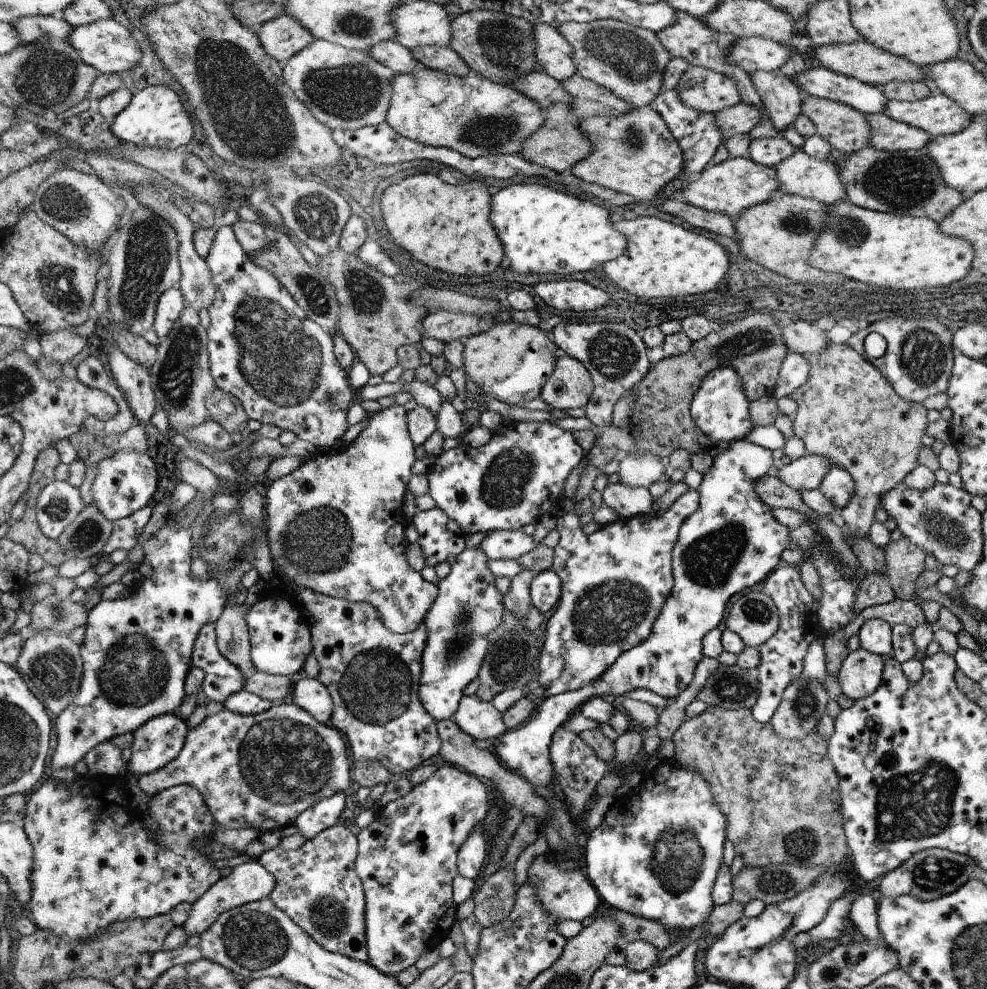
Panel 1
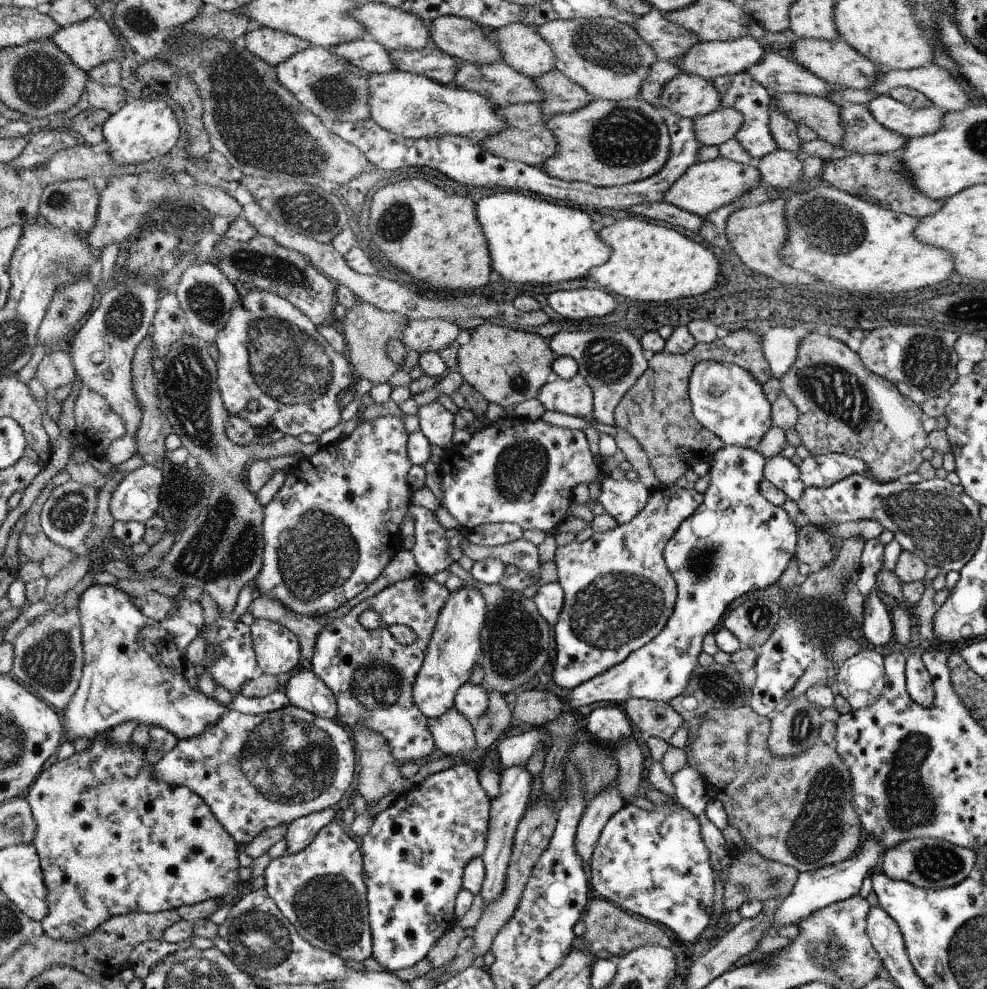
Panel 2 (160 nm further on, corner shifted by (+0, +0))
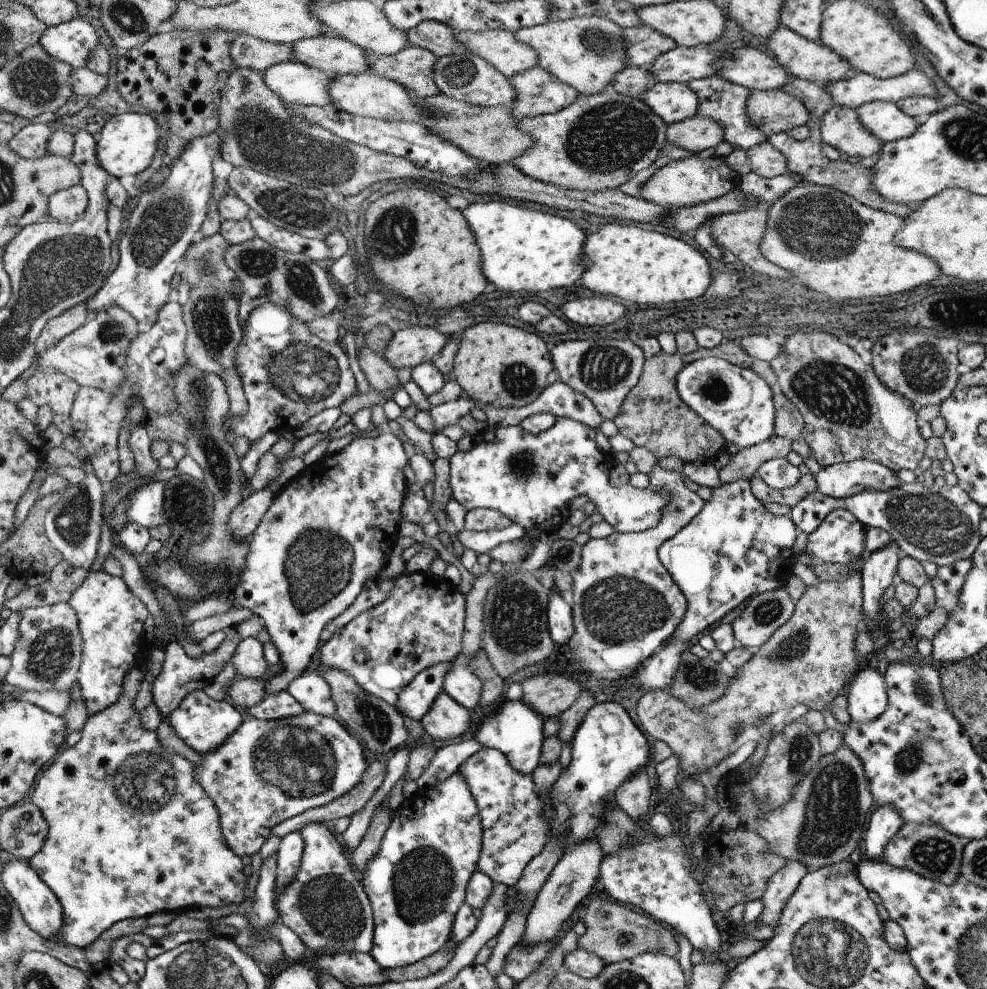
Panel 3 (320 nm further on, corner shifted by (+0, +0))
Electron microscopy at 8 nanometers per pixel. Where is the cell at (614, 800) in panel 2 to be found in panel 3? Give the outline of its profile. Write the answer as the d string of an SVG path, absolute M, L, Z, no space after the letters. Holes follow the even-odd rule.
M585 841L580 843L571 851L561 856L556 866L550 872L546 882L539 890L533 907L529 910L526 917L524 934L520 940L522 945L529 943L550 943L558 940L562 933L564 922L570 918L570 915L584 898L588 897L592 886L599 877L599 864L605 857L601 845L596 841Z

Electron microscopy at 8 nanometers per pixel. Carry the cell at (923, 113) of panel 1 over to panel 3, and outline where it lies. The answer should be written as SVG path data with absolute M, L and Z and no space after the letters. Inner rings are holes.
M872 101L856 109L862 125L883 143L906 138L917 129L920 120L904 114L896 103Z

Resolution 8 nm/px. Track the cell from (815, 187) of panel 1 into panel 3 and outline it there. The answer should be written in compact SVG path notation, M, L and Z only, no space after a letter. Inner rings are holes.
M766 140L746 151L750 168L764 178L788 173L786 157Z

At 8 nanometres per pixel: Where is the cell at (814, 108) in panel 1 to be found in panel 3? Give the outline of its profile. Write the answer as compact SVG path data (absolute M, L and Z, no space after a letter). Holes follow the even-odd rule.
M782 89L753 90L745 106L749 124L761 130L766 139L771 134L788 133L794 127L806 125L809 110L795 96Z

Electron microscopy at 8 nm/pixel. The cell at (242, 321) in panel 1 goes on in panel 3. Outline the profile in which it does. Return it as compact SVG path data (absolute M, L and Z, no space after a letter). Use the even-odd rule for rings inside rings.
M264 303L255 307L245 323L246 334L237 349L235 368L240 374L242 388L248 402L248 413L243 418L234 416L230 428L238 437L246 437L251 442L260 441L268 433L278 431L294 432L303 422L324 409L339 407L346 398L356 394L354 374L350 370L350 360L341 342L326 343L313 335L287 307Z

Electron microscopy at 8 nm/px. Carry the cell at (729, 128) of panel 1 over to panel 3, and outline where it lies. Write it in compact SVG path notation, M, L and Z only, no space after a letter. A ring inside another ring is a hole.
M690 117L667 126L666 141L686 149L692 155L716 148L723 140L723 126L711 118Z

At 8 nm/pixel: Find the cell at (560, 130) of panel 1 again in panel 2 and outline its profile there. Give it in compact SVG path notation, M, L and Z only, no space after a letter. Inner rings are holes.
M518 103L498 107L498 116L506 120L506 128L498 134L492 134L484 140L482 147L494 156L509 160L520 161L528 166L541 166L541 164L558 150L558 140L548 128L546 114L542 114L538 103Z

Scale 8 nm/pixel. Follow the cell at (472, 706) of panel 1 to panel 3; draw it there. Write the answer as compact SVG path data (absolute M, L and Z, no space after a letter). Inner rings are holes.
M459 659L451 666L451 671L445 674L443 690L458 704L475 713L483 691L483 684L471 668Z

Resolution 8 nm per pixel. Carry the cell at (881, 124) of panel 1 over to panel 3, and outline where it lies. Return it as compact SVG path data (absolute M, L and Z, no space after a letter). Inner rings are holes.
M834 105L821 120L821 142L837 148L846 159L877 156L882 142L859 121L855 109Z

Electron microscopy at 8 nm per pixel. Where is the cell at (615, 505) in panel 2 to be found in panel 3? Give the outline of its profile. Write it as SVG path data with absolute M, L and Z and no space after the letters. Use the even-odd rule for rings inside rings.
M556 417L554 424L532 435L522 429L520 424L499 427L489 425L482 435L474 441L469 451L458 450L449 460L450 484L454 497L462 506L471 511L474 509L494 509L505 514L525 531L537 529L539 532L554 532L566 521L569 514L568 505L576 496L588 496L596 510L602 514L604 521L613 526L619 533L639 533L654 528L663 517L669 496L660 489L639 489L632 485L621 487L610 486L609 469L612 463L610 456L598 449L595 430L582 422Z

